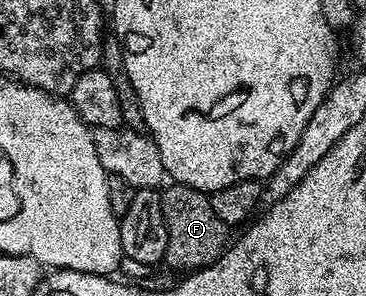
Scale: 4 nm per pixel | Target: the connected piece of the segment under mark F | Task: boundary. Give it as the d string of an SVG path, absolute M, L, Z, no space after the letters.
M173 183L161 191L161 204L163 221L167 225L164 262L170 263L175 270L192 273L203 267L210 267L230 246L231 229L226 223L219 221L215 209L211 209L211 201L206 192L196 191L182 183Z

